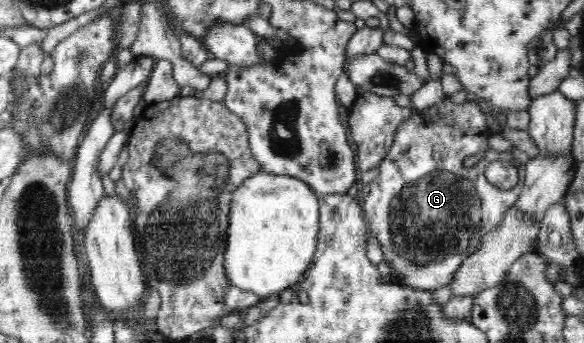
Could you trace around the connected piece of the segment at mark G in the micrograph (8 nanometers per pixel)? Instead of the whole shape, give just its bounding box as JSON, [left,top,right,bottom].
[359,96,525,291]

